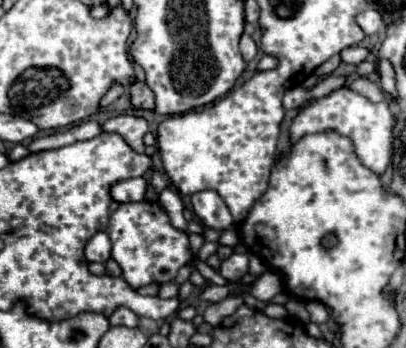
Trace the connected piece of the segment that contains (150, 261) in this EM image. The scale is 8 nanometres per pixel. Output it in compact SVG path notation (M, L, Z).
M141 200L141 202L119 204L119 208L111 212L105 232L109 234L113 244L111 258L121 266L123 270L121 278L131 288L175 282L179 268L189 264L193 258L187 234L171 226L169 216L159 206L159 202Z

